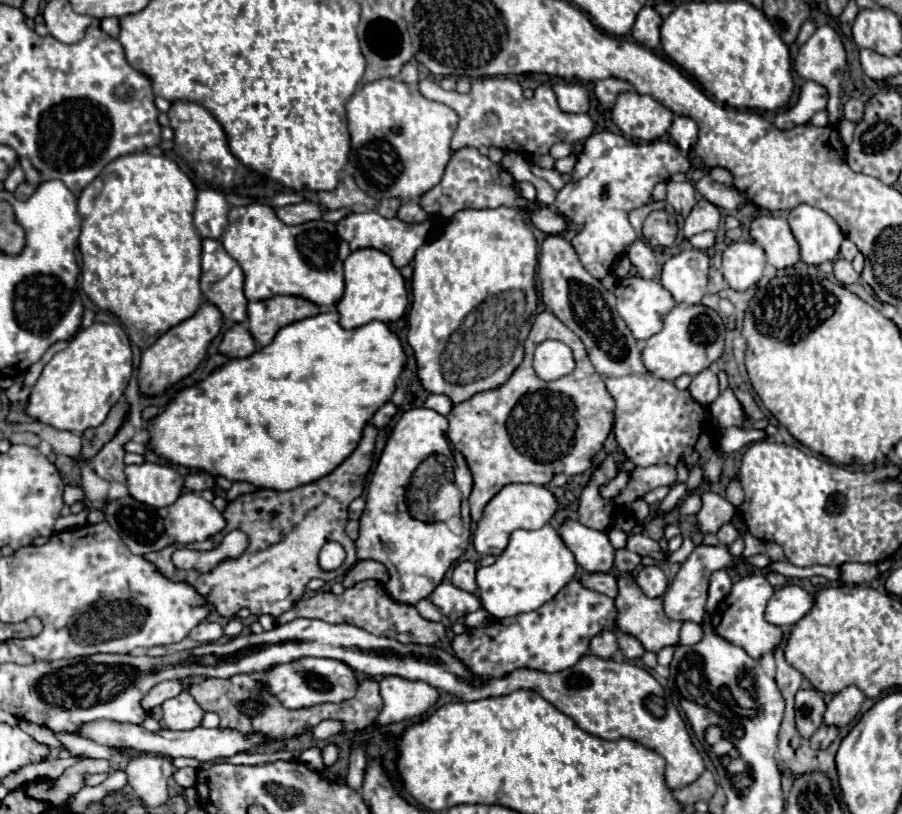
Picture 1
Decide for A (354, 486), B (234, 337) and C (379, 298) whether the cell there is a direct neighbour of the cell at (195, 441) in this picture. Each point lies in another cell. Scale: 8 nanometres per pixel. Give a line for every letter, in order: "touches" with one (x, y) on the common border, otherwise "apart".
A: touches (322, 476)
B: touches (245, 355)
C: touches (356, 326)

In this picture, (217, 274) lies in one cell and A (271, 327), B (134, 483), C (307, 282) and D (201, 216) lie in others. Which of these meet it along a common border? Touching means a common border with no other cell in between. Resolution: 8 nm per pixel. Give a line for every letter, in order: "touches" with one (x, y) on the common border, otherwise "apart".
A: touches (246, 310)
B: apart
C: touches (239, 266)
D: touches (212, 238)

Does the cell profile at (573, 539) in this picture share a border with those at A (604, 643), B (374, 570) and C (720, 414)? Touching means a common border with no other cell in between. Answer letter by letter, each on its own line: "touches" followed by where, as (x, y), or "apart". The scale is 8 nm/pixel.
A: apart
B: apart
C: apart

